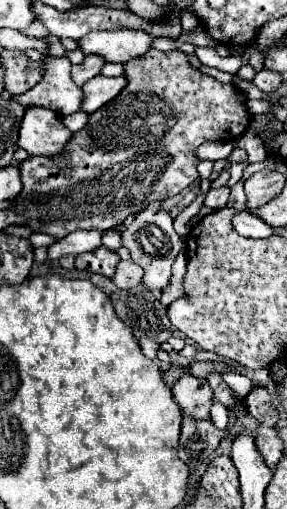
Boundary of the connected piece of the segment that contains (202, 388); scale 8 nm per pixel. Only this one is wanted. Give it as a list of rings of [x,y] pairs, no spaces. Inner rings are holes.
[[[183,373],[173,385],[173,397],[179,403],[181,411],[189,413],[195,419],[207,419],[213,399],[213,391],[205,379]]]

